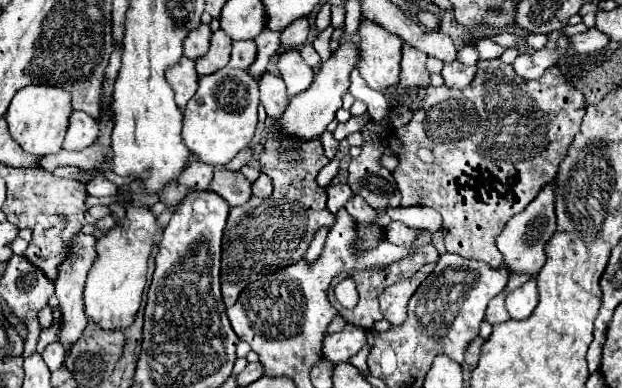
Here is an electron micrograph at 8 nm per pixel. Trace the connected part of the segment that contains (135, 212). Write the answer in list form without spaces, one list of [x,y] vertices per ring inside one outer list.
[[[132,206],[126,210],[126,218],[120,220],[118,228],[98,238],[98,258],[92,272],[88,272],[84,288],[84,312],[98,328],[124,330],[134,322],[146,286],[148,256],[156,234],[156,216],[146,208]]]

